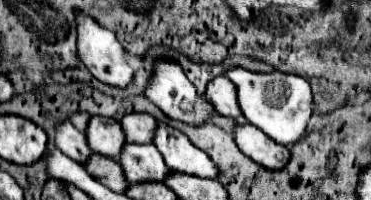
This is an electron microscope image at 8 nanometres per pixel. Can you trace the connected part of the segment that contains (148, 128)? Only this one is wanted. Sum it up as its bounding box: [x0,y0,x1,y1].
[120,113,158,145]

